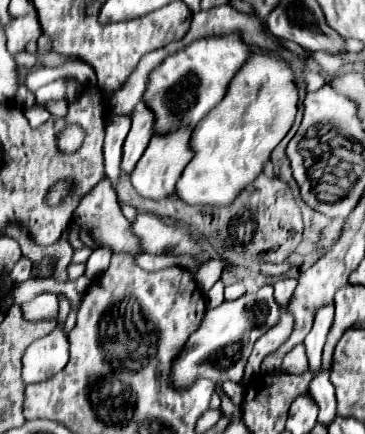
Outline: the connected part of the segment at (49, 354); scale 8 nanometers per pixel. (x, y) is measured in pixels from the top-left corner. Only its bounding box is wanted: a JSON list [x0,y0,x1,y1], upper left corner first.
[23,294,70,384]

